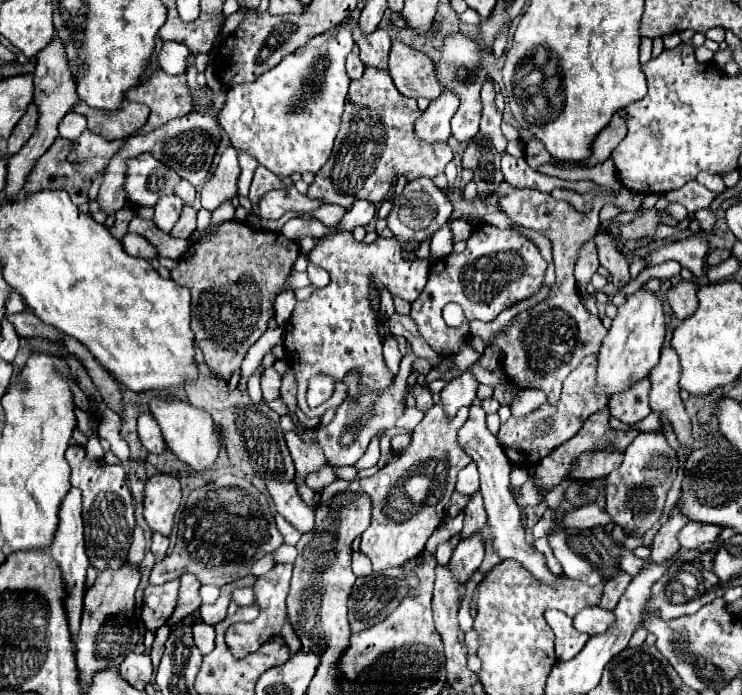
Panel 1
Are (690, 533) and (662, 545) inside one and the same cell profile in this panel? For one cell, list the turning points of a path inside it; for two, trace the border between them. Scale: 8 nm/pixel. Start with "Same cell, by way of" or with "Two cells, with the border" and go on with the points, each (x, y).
Two cells, with the border (682, 551), (679, 539), (676, 539), (676, 537), (680, 529), (690, 521)

